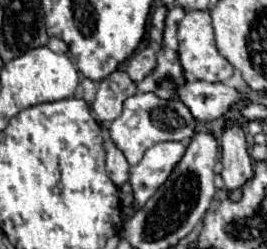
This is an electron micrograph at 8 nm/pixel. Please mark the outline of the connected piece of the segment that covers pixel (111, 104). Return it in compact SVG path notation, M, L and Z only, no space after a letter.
M117 69L97 83L97 95L91 107L99 121L113 121L121 115L123 101L135 93L135 83L129 79L129 75L125 75L125 71Z

